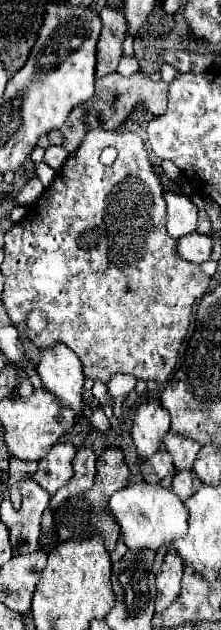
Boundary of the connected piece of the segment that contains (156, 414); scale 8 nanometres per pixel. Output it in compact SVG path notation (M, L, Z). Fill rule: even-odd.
M148 397L144 405L136 409L134 425L132 425L132 439L142 459L148 459L154 451L158 451L162 443L162 435L170 431L170 417L160 405L158 399Z

